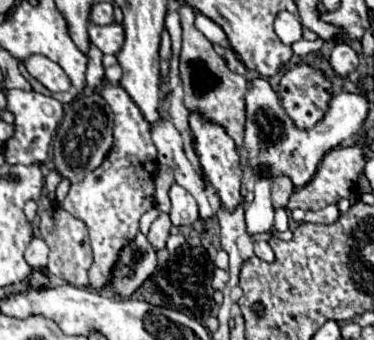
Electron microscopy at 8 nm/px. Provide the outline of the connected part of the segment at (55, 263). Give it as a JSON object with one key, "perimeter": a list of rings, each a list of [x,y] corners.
{"perimeter":[[[48,207],[40,213],[40,233],[46,245],[50,247],[50,259],[48,259],[48,271],[60,279],[64,279],[70,285],[76,287],[88,287],[88,269],[92,265],[92,247],[88,239],[88,229],[82,221],[68,215],[64,209]]]}

